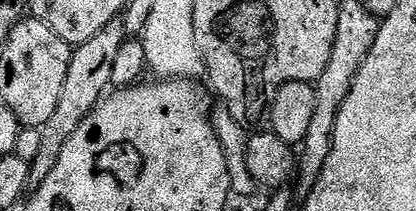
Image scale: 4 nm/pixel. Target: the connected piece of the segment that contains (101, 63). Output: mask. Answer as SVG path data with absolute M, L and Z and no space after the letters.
M119 18L110 21L110 25L102 29L102 33L94 33L90 41L79 44L73 50L70 69L66 69L66 82L63 83L62 93L58 96L58 106L54 108L50 121L46 121L42 128L42 153L38 153L36 160L31 163L30 181L33 188L40 187L42 181L46 181L50 173L54 173L54 165L58 165L58 157L62 157L62 149L66 141L70 141L74 129L78 129L78 125L82 125L82 121L86 121L86 117L90 117L93 109L109 94L112 87L110 73L114 70L114 61L122 50L125 38L124 20Z

